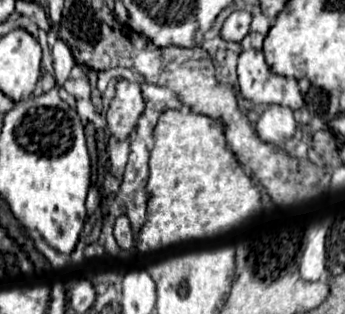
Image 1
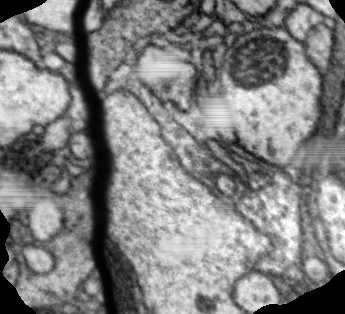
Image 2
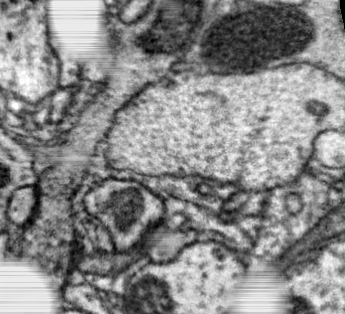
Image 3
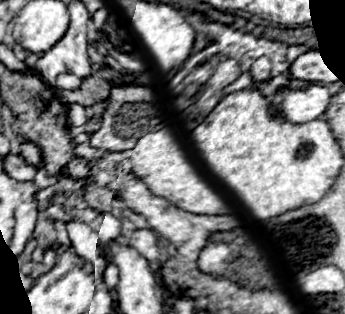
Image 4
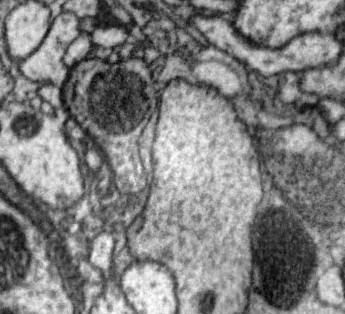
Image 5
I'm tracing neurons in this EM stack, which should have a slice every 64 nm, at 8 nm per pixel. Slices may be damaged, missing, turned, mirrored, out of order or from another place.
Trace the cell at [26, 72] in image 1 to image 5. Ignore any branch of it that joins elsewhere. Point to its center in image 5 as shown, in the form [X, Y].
[27, 24]

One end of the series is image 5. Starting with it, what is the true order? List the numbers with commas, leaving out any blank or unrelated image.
5, 4, 3, 2, 1

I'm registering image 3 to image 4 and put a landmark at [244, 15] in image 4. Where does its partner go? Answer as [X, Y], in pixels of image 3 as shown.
[286, 268]

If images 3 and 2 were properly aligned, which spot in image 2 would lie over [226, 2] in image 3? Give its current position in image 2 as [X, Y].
[93, 288]

